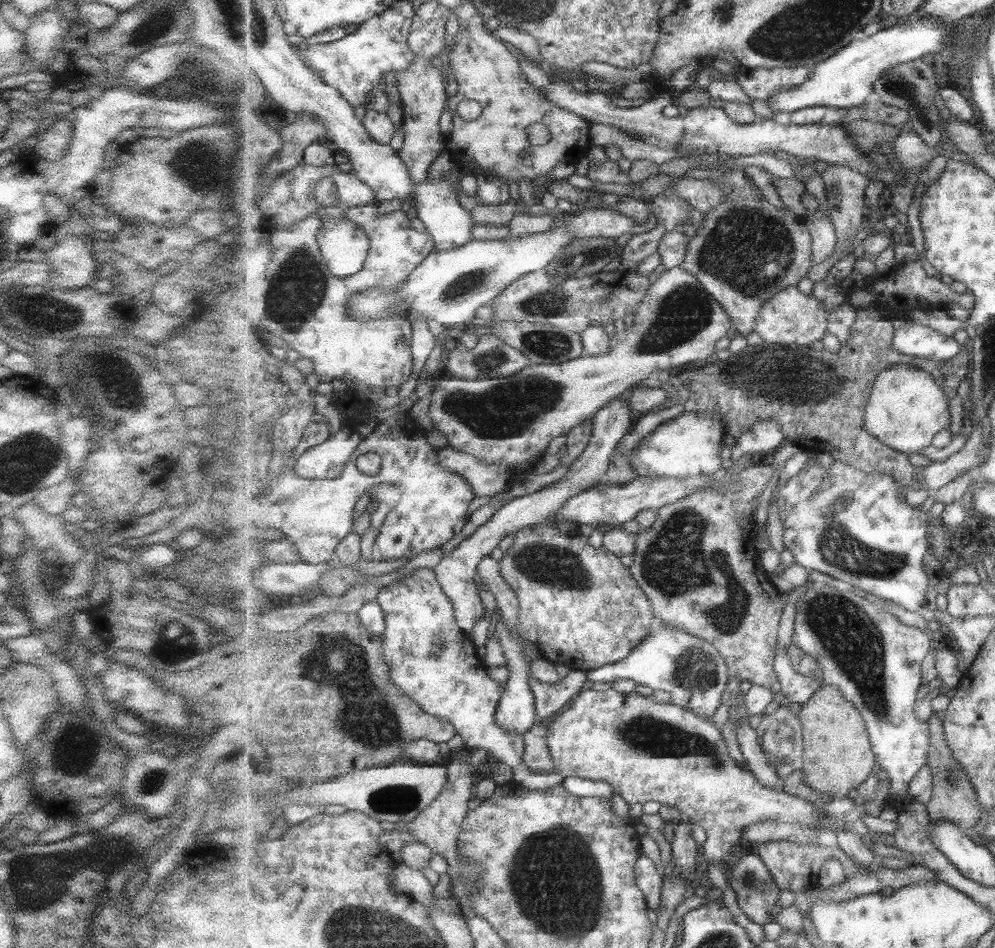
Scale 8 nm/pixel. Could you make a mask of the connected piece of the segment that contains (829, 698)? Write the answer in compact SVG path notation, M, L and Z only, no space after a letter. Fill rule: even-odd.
M833 684L825 685L798 714L804 732L805 782L825 797L846 796L869 778L877 763L862 712Z

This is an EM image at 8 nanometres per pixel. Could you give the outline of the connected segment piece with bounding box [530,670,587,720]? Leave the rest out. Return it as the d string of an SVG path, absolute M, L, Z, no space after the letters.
M571 670L557 684L543 684L531 677L531 692L535 696L538 720L549 718L569 707L580 696L585 682L587 671L584 670Z

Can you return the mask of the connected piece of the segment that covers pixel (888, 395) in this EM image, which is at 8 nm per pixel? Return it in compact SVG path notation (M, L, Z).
M892 366L889 370L884 370L876 378L871 389L871 396L866 407L865 427L871 435L875 436L880 442L901 452L902 454L917 454L923 452L925 448L933 444L933 438L941 430L949 429L951 414L949 414L949 398L941 386L933 380L931 374L913 370L909 366Z

